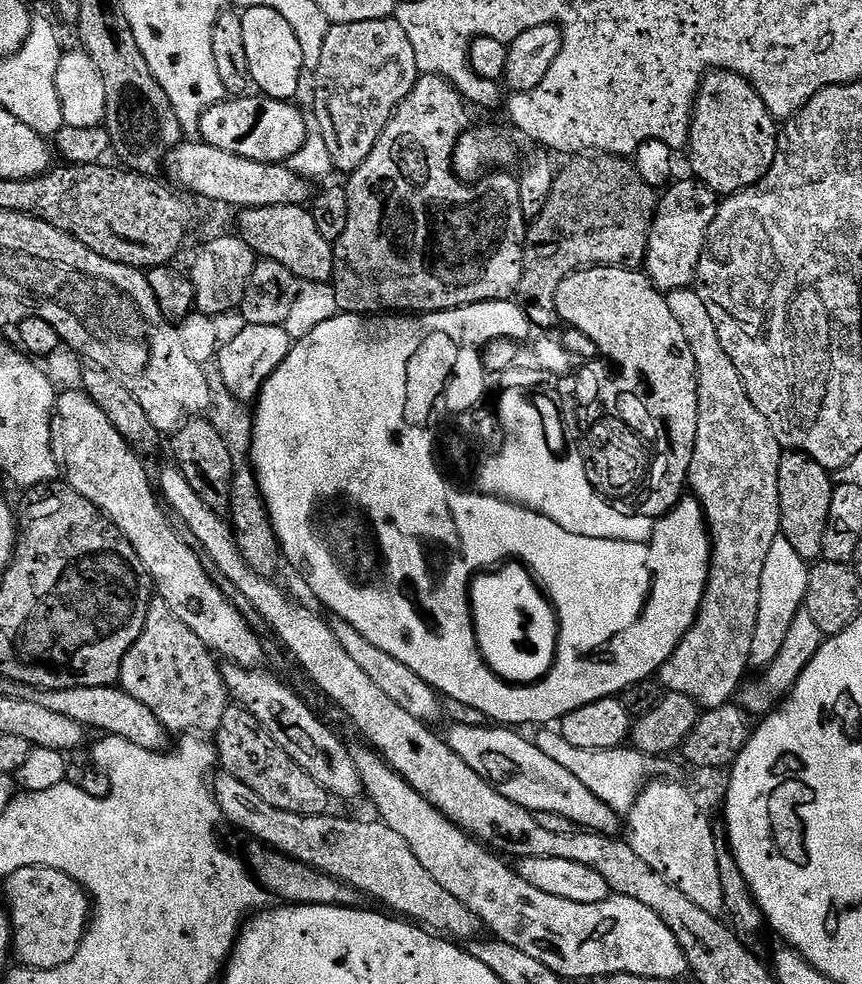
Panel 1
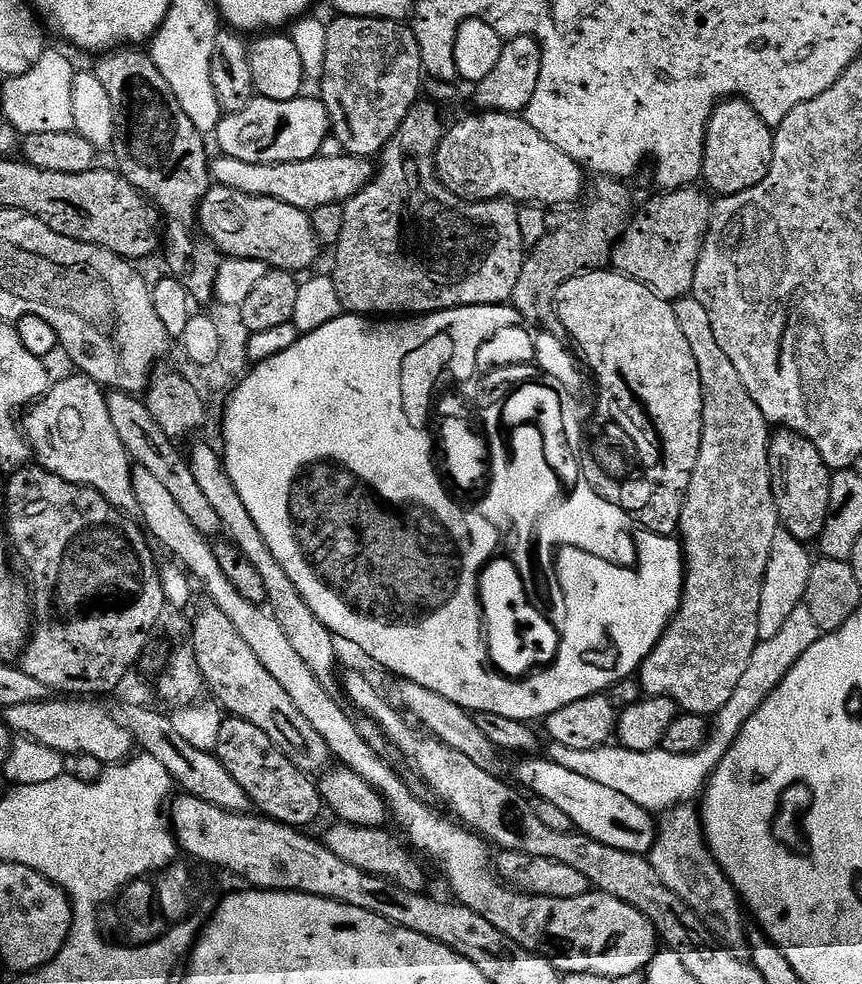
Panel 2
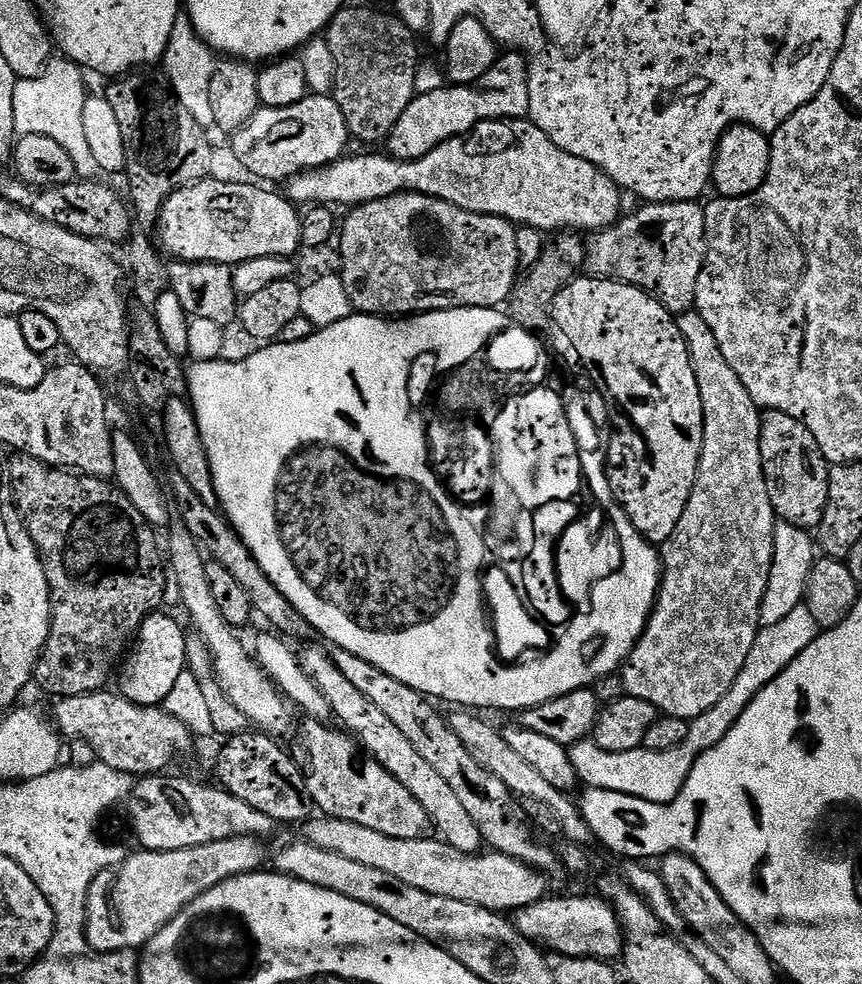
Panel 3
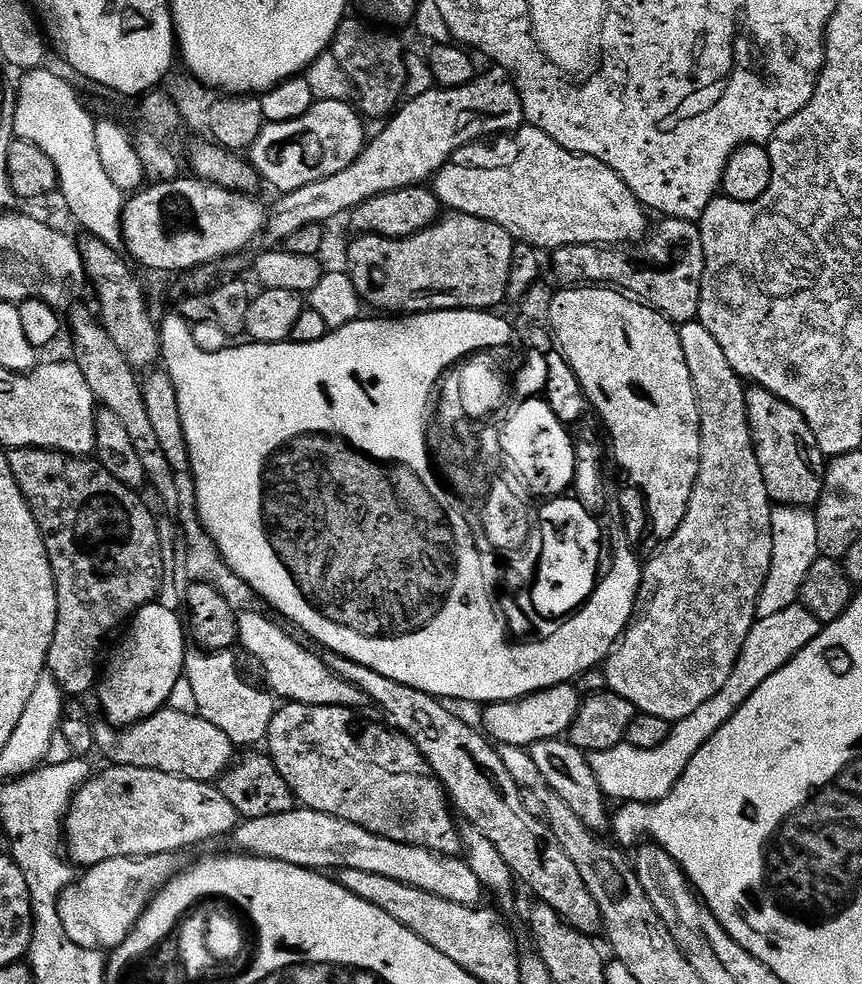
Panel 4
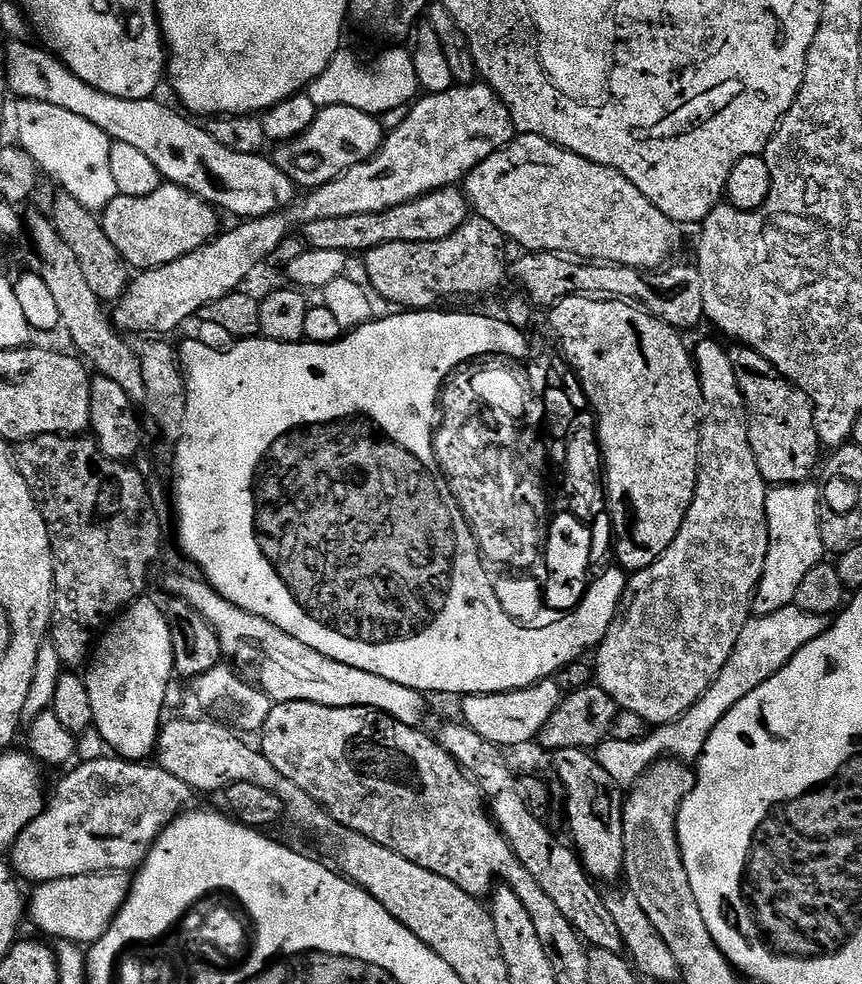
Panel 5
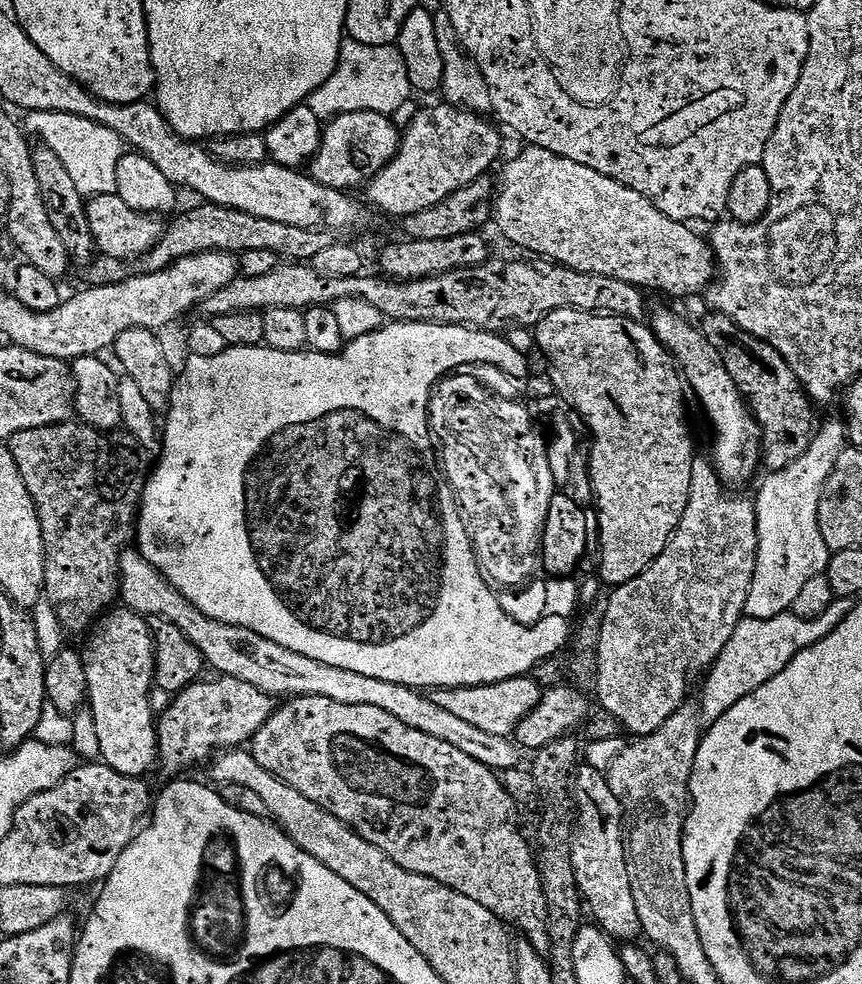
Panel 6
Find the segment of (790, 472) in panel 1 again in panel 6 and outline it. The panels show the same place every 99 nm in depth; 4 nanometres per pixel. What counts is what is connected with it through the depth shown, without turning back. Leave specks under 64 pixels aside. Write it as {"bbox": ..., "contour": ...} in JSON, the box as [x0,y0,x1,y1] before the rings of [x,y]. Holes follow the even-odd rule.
{"bbox":[702,311,814,472],"contour":[[[709,311],[708,317],[702,323],[702,331],[705,338],[715,346],[730,378],[734,378],[734,386],[744,395],[744,403],[748,405],[748,410],[755,418],[760,430],[760,439],[762,441],[762,464],[765,469],[777,472],[797,460],[806,452],[812,437],[814,435],[814,423],[812,424],[813,401],[804,388],[804,383],[794,374],[794,370],[770,346],[765,340],[760,340],[754,334],[742,330],[734,318],[730,318],[721,312]]]}

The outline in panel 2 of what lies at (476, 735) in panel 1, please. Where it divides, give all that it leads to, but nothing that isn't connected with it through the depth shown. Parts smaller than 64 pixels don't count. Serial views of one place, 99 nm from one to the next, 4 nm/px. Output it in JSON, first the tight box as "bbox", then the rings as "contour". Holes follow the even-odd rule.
{"bbox":[516,758,658,854],"contour":[[[534,758],[521,759],[524,761],[516,768],[516,776],[521,784],[519,787],[533,788],[539,799],[554,802],[558,810],[563,810],[570,817],[575,831],[594,838],[594,842],[602,842],[602,846],[614,846],[614,850],[626,850],[637,854],[651,853],[658,831],[653,813],[630,802],[626,794],[618,794],[618,790],[609,790],[598,782],[590,782],[590,778],[574,774],[574,770],[566,770],[566,766],[558,766],[547,758],[530,759]]]}

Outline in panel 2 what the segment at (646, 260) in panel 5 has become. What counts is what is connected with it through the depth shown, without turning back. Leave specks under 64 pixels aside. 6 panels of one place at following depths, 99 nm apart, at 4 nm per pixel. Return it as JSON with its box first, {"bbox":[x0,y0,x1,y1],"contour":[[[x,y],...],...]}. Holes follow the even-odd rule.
{"bbox":[210,111,586,210],"contour":[[[481,111],[480,116],[468,116],[465,120],[460,120],[456,125],[449,127],[445,131],[444,136],[440,139],[440,144],[436,148],[436,177],[440,179],[446,186],[446,190],[450,190],[458,198],[463,200],[510,200],[517,205],[541,205],[560,204],[556,206],[568,206],[573,202],[581,199],[580,191],[584,188],[584,176],[586,172],[576,161],[571,160],[566,154],[562,154],[562,150],[558,150],[558,146],[554,146],[550,142],[546,142],[546,138],[542,138],[542,134],[538,134],[538,130],[534,130],[534,126],[530,126],[530,122],[523,115],[513,114],[511,112],[490,112]],[[223,154],[217,157],[217,160],[215,157],[211,161],[210,171],[219,187],[238,190],[247,196],[274,198],[278,202],[286,202],[286,206],[298,206],[305,210],[327,204],[344,204],[364,189],[374,175],[371,159],[347,154],[332,157],[319,155],[313,160],[285,164],[251,164]]]}

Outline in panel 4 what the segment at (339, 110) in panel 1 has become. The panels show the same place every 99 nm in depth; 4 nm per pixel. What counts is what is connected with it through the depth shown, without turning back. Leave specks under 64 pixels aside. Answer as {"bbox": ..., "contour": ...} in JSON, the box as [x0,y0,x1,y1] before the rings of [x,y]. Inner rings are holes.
{"bbox":[330,18,408,118],"contour":[[[352,18],[343,20],[335,32],[330,50],[335,54],[338,66],[342,66],[342,70],[348,76],[348,81],[352,83],[354,104],[361,117],[384,116],[383,118],[388,118],[395,113],[398,105],[405,99],[408,56],[406,51],[404,52],[403,44],[396,37],[386,33],[389,31],[376,28],[372,30],[368,28],[370,26],[365,21],[362,22],[352,20]]]}

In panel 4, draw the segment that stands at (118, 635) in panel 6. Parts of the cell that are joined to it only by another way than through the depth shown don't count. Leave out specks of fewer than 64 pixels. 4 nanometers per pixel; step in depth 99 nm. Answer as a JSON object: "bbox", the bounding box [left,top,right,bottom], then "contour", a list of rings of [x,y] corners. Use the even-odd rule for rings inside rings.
{"bbox":[96,602,188,727],"contour":[[[157,602],[140,608],[125,631],[96,687],[96,695],[105,714],[103,717],[116,727],[139,723],[170,702],[169,696],[175,683],[183,677],[188,649],[186,626],[181,615],[163,608]]]}

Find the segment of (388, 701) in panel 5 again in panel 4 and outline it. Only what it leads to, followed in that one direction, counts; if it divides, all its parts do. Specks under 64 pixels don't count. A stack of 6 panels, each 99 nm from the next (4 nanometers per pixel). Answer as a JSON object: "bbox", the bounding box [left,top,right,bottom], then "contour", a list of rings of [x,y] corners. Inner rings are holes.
{"bbox":[238,610,366,710],"contour":[[[244,610],[239,613],[238,644],[260,663],[260,668],[268,679],[267,687],[281,701],[293,704],[333,704],[353,710],[359,709],[360,703],[365,703],[366,697],[360,689],[332,673],[319,655],[315,656],[303,648],[294,637],[287,636],[274,621],[267,620],[264,615],[263,611]]]}

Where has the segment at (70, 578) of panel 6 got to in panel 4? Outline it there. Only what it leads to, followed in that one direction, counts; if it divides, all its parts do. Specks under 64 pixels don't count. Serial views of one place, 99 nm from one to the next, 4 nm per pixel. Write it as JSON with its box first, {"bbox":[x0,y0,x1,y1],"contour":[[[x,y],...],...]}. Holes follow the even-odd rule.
{"bbox":[8,448,163,698],"contour":[[[14,448],[8,452],[8,461],[10,462],[10,470],[14,474],[14,478],[22,490],[22,494],[30,506],[30,510],[38,522],[40,533],[44,535],[44,545],[48,551],[50,566],[52,567],[54,582],[56,583],[58,622],[54,630],[54,642],[50,642],[46,672],[47,675],[54,678],[54,682],[58,682],[60,691],[64,693],[65,697],[84,698],[80,696],[86,695],[88,691],[91,693],[97,687],[98,669],[102,664],[102,660],[100,662],[100,651],[103,650],[104,643],[108,640],[108,635],[119,624],[121,626],[127,625],[135,613],[147,604],[153,603],[160,592],[163,564],[162,548],[159,545],[158,526],[156,525],[157,516],[152,512],[151,507],[144,502],[141,493],[137,489],[127,488],[122,482],[118,482],[118,478],[114,478],[114,474],[110,474],[110,470],[103,468],[95,459],[85,458],[83,456],[71,456],[65,452],[55,452],[54,450],[46,450],[45,448]]]}

